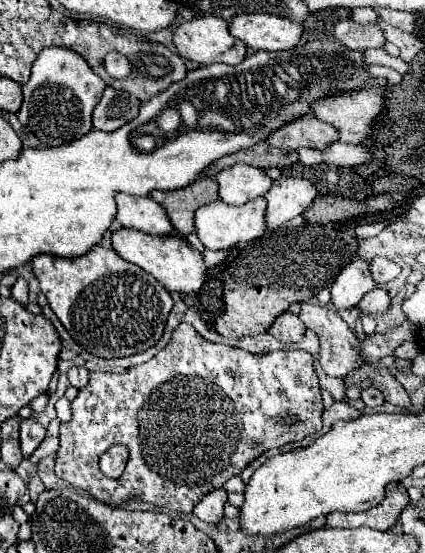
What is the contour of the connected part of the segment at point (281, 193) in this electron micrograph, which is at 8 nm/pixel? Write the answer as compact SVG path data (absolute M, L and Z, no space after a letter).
M299 177L275 179L269 193L265 193L267 231L279 229L285 221L303 213L307 205L315 199L315 195L317 195L317 189L307 179L299 179Z

